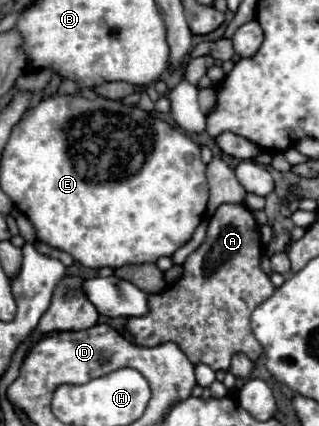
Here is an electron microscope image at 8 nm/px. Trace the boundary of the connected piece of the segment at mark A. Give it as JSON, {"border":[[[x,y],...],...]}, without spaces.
{"border":[[[223,203],[209,221],[207,237],[197,251],[193,251],[183,263],[183,277],[167,287],[163,293],[149,297],[149,317],[131,317],[127,321],[129,333],[135,337],[137,345],[155,347],[167,341],[173,341],[181,347],[181,351],[189,357],[193,365],[209,365],[213,371],[227,371],[231,365],[231,357],[237,353],[245,353],[251,361],[263,353],[263,347],[255,339],[251,331],[249,317],[265,299],[269,299],[275,291],[271,279],[259,265],[261,259],[261,235],[259,225],[253,219],[251,211],[243,205]]]}

